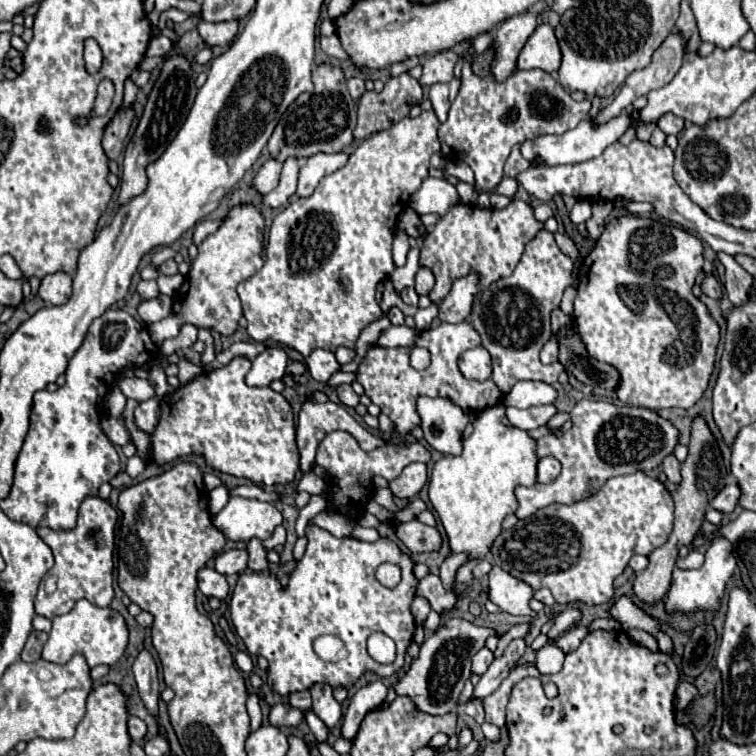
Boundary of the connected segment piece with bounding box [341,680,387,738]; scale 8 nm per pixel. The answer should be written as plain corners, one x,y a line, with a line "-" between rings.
369,682
363,688
355,692
355,696
349,702
349,710
343,716
343,726
341,726
341,736
343,738
355,738
361,720
365,718
367,712
377,708
387,696
387,686
383,682

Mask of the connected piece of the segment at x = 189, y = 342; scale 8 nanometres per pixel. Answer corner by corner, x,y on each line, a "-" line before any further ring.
183,324
181,330
179,330
179,334
175,338
163,342
163,352
165,354
175,354
177,350
193,346
195,340
197,340
197,328
193,324

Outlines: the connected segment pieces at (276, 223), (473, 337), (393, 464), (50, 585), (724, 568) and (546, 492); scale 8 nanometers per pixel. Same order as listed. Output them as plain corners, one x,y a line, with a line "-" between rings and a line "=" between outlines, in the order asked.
433,110
421,112
417,118
405,118
389,130
365,138
351,154
347,164
325,176
317,190
301,200
293,200
279,212
269,228
267,258
263,268
237,286
243,302
243,316
247,318
247,334
255,342
273,342
297,350
307,358
315,348
335,352
339,346
355,348
361,330
377,320
383,312
375,300
377,284
393,274
395,262
391,258
393,236
399,214
409,206
411,194
427,178
429,158
439,150
437,140
439,120
=
463,320
459,324
441,322
437,328
423,330
415,340
415,346
423,346
431,352
429,368
425,368
421,372
411,368
411,364
409,364
411,348
409,346
397,346
397,348
371,346
357,368
357,382
365,388
365,394
371,398
371,402
377,404
381,408
381,412
387,414
397,424
397,430
401,432
401,436
409,434
413,426
421,424
417,412
413,408
417,396
449,396
467,414
483,412
487,408
497,406
497,402
503,400
501,390
497,388
497,384
493,380
485,380
485,382
467,380
457,368
459,354
463,354
463,350
475,348
479,344
481,344
481,340
477,340
477,332
473,332
473,328
469,328
467,320
=
337,430
329,432
319,444
315,464
325,468
325,472
329,474
329,492
327,492
329,508
339,514
349,514
349,518
359,518
365,512
365,504
373,496
375,476
387,478
387,482
391,482
401,474
401,470
409,462
421,462
423,458
431,458
431,452
421,442
411,442
409,446
385,446
373,452
365,452
359,448
357,440
349,432
=
91,496
79,508
77,526
69,532
57,532
51,528
37,528
39,538
51,548
55,566
43,576
39,592
35,596
35,610
45,618
67,614
77,600
87,598
95,606
109,606
114,597
114,539
117,512
99,496
=
713,538
711,548
705,552
705,564
699,570
689,570
689,572
679,570
679,568
673,570
673,584
671,584
667,600
665,600
665,610
669,614
683,612
685,616
691,616
699,610
717,612
733,570
735,570
735,558
733,558
731,542
725,538
=
603,400
577,402
571,412
571,422
573,426
563,438
545,436
537,440
537,452
555,456
563,464
563,470
557,476
557,482
537,482
531,488
515,490
515,496
519,500
519,508
515,512
517,518
527,518
549,504
577,502
601,488
609,476
651,470
659,466
667,454
673,452
679,438
677,428
657,412
635,406
615,406

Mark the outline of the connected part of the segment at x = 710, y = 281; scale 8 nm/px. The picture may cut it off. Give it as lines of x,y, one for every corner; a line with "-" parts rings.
705,276
705,278
701,280
701,288
703,288
703,292
705,292
707,296
711,296
711,298
721,298
721,286
719,286
717,278

